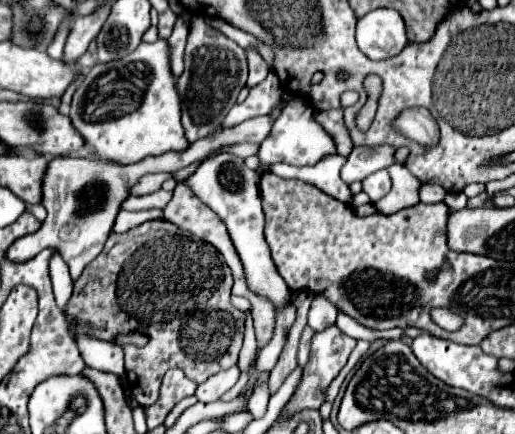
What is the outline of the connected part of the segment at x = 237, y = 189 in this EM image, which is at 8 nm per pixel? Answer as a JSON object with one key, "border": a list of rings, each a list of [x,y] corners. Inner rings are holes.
{"border":[[[219,154],[205,160],[197,168],[197,172],[189,180],[185,180],[185,184],[189,184],[189,188],[225,222],[231,242],[243,264],[247,288],[259,296],[269,298],[275,308],[287,306],[291,300],[291,292],[287,290],[287,284],[279,276],[263,236],[263,210],[261,210],[261,198],[257,186],[259,174],[249,170],[245,162],[233,154]]]}

